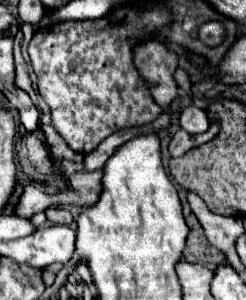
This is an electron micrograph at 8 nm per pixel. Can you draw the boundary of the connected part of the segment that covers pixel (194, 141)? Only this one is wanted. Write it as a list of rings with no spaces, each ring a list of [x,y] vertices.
[[[212,125],[212,127],[210,127],[206,133],[202,133],[202,135],[190,135],[190,133],[186,133],[184,129],[178,129],[178,131],[174,133],[170,145],[168,145],[170,157],[180,157],[180,155],[184,155],[184,153],[190,151],[192,147],[210,141],[216,133],[218,133],[218,125]]]

